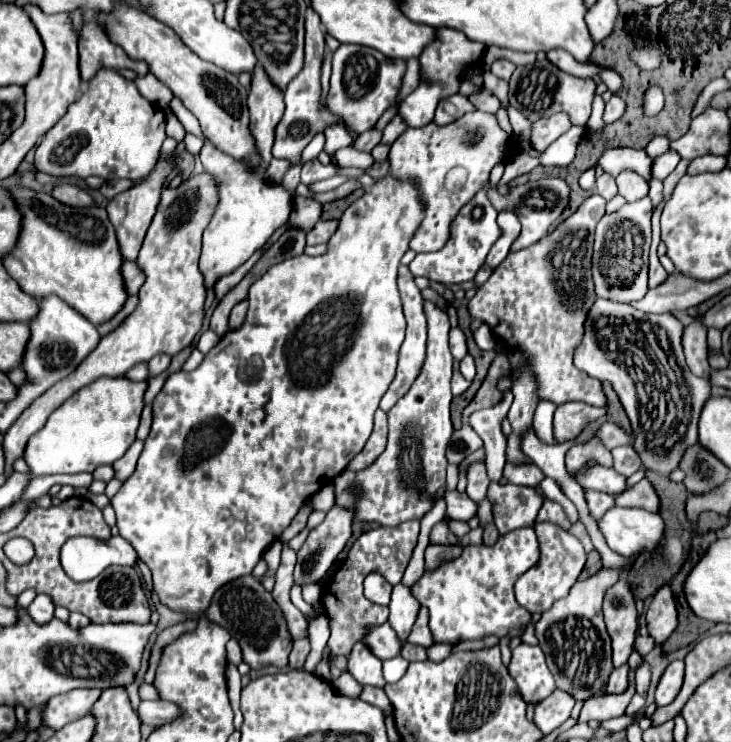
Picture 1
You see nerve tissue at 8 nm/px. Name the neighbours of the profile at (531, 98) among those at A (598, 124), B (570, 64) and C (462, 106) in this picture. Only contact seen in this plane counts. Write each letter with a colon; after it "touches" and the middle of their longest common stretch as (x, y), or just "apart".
A: touches (591, 110)
B: touches (557, 66)
C: apart

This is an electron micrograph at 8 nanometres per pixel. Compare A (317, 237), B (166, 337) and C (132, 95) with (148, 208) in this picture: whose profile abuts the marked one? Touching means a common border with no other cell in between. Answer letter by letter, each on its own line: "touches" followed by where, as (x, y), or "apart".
A: apart
B: touches (150, 223)
C: touches (152, 167)

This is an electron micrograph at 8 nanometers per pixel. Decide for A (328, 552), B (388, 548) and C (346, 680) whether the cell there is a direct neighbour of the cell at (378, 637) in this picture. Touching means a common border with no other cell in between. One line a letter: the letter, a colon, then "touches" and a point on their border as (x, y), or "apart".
A: apart
B: touches (374, 628)
C: apart

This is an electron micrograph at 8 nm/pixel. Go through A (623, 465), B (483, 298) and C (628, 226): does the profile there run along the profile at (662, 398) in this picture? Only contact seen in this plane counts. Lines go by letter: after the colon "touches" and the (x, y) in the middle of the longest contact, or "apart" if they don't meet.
A: touches (639, 455)
B: touches (579, 342)
C: touches (613, 300)

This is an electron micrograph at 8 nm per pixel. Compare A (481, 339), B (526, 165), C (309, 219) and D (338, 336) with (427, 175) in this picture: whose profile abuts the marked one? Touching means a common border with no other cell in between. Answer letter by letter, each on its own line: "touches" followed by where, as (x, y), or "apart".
A: apart
B: touches (512, 157)
C: apart
D: touches (422, 196)

